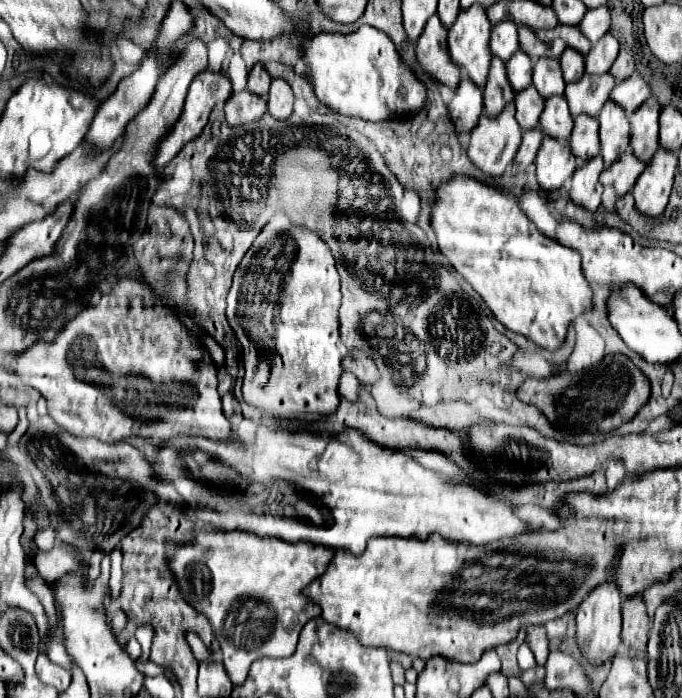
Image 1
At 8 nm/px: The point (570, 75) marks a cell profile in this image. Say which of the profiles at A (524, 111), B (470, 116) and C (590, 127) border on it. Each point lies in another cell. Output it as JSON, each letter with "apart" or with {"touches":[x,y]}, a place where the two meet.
{"A":"apart","B":"apart","C":"apart"}

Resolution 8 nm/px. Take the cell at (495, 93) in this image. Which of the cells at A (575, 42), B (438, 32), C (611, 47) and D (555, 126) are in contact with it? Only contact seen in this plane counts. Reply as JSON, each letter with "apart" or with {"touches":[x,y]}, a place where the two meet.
{"A":"apart","B":"apart","C":"apart","D":"apart"}

